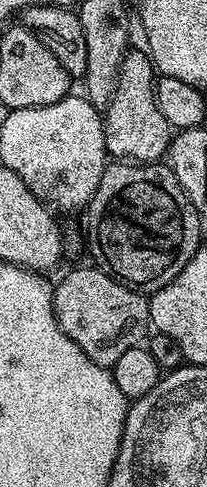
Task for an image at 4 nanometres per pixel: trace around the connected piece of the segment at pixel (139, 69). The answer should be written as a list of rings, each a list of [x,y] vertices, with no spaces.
[[[127,50],[118,74],[116,93],[104,108],[106,149],[115,160],[133,161],[143,165],[161,160],[167,154],[172,138],[172,128],[164,121],[164,113],[156,105],[154,84],[156,72],[145,50]]]

